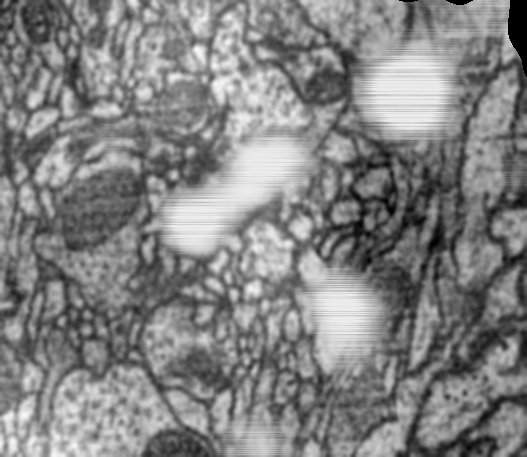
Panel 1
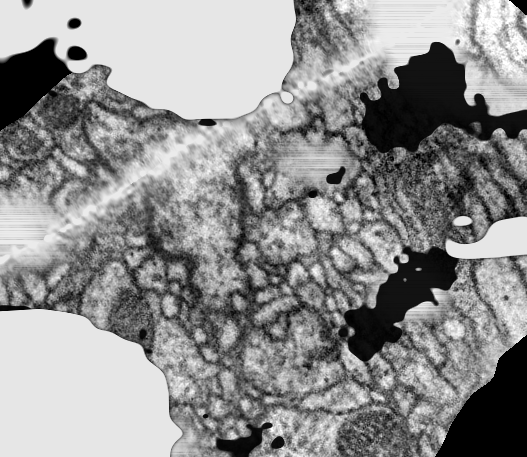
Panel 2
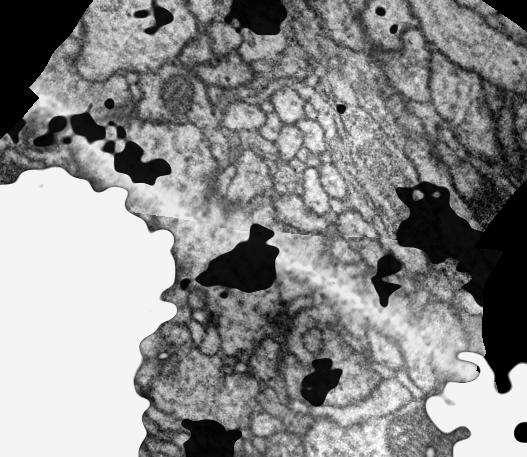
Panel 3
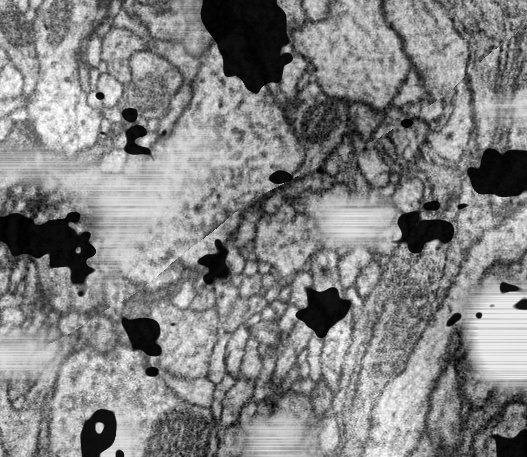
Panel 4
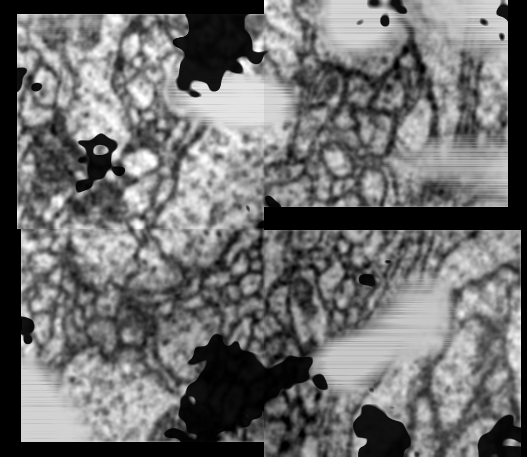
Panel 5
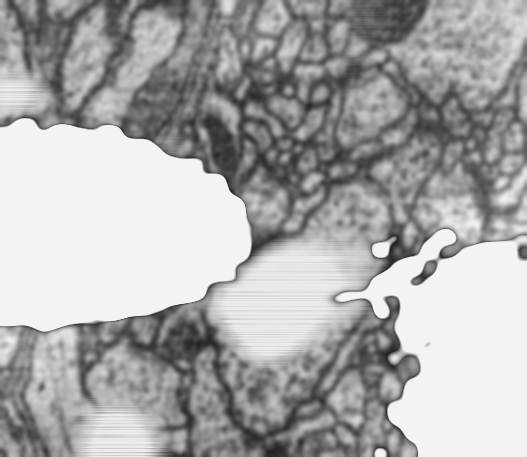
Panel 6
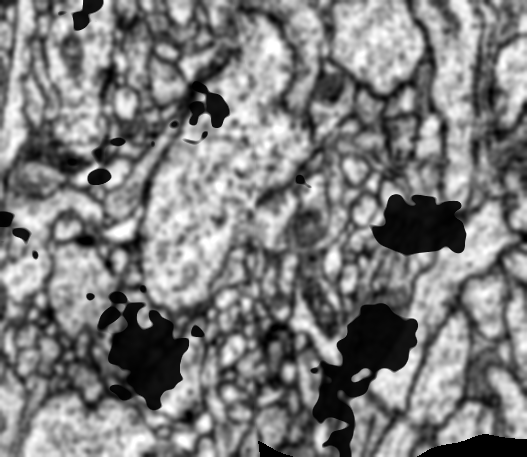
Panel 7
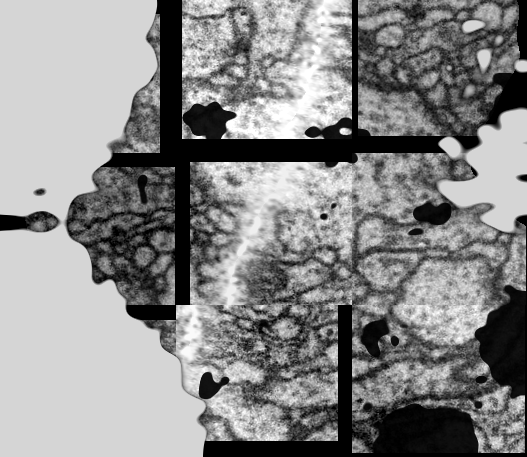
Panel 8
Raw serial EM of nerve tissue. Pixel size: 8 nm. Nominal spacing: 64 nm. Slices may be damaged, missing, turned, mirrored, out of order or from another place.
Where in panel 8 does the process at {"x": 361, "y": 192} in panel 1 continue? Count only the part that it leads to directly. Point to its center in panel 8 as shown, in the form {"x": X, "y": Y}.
{"x": 286, "y": 328}

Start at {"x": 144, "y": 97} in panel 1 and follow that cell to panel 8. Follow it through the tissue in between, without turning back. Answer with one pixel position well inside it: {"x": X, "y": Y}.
{"x": 391, "y": 37}

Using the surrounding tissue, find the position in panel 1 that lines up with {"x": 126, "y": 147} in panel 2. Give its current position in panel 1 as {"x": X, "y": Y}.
{"x": 235, "y": 56}

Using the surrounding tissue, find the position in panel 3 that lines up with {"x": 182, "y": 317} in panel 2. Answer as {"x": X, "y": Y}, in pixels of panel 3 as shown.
{"x": 213, "y": 340}

